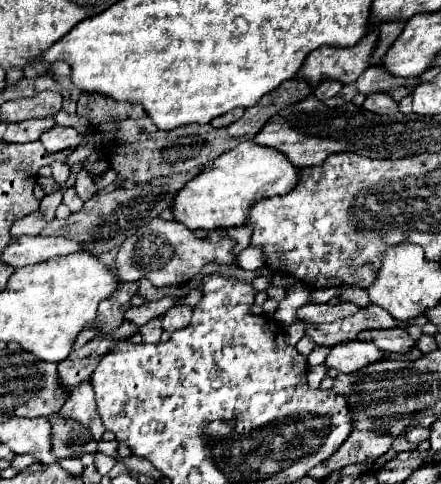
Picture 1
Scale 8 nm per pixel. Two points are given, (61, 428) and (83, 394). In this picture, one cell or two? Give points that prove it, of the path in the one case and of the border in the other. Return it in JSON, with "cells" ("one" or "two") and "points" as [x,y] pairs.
{"cells":"two","points":[[59,414],[61,418],[68,418],[71,419],[73,422],[81,423],[81,426],[88,428],[91,431],[92,437],[99,442]]}

